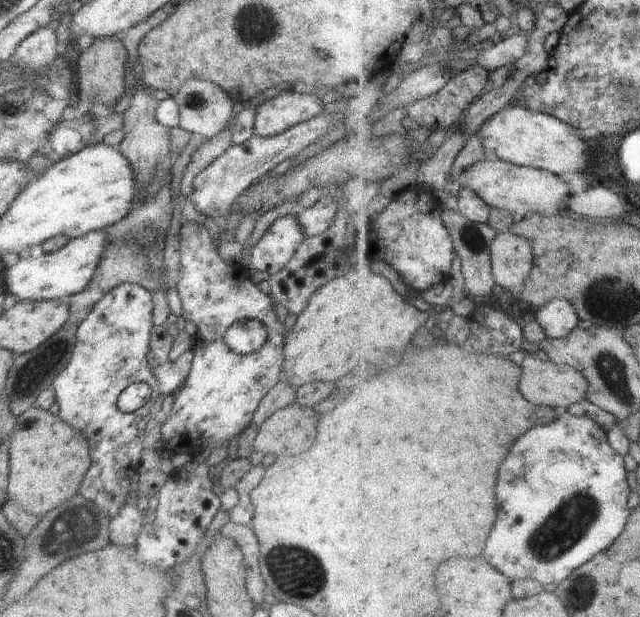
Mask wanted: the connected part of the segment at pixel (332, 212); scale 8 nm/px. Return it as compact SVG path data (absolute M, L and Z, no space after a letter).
M323 193L313 207L298 208L296 216L306 237L318 236L325 233L334 222L338 212L338 203L329 193Z

